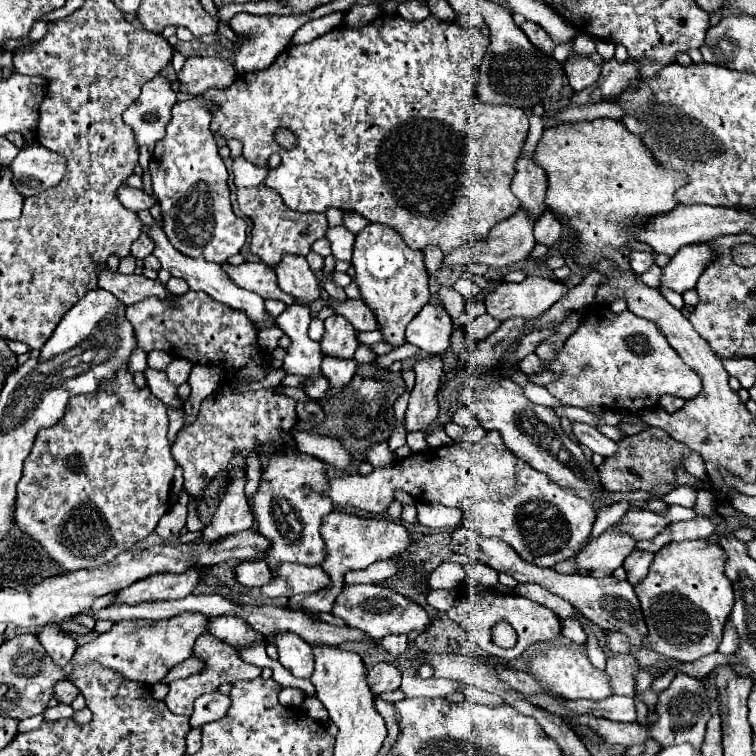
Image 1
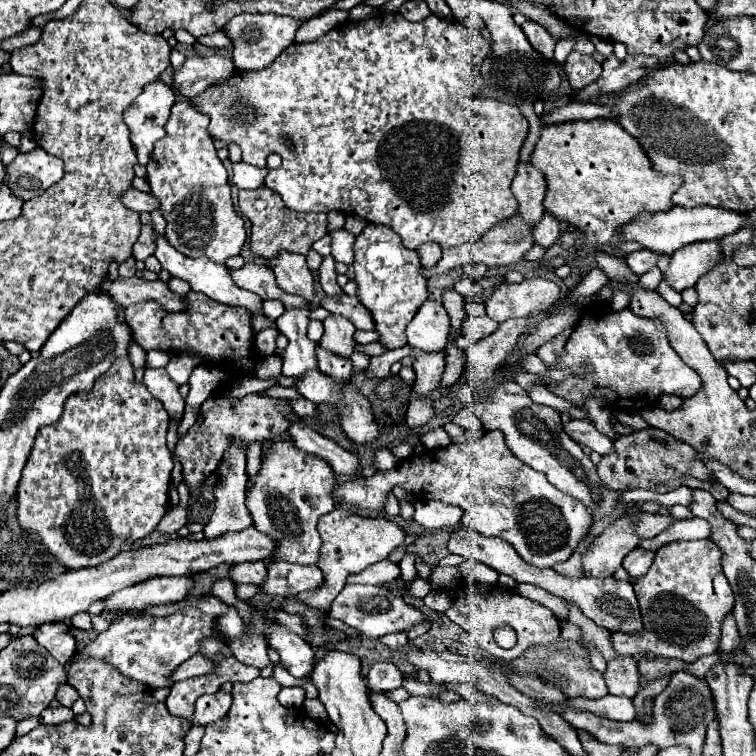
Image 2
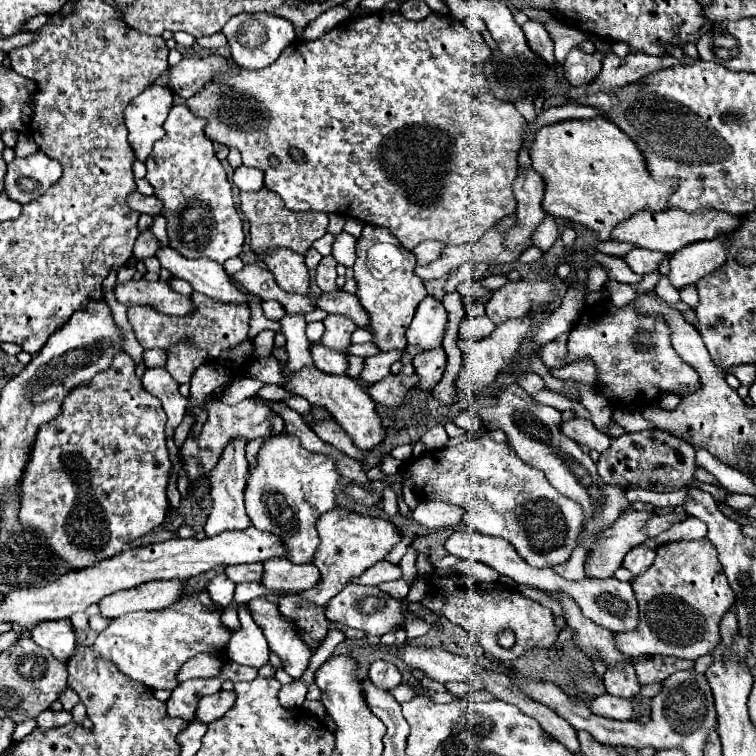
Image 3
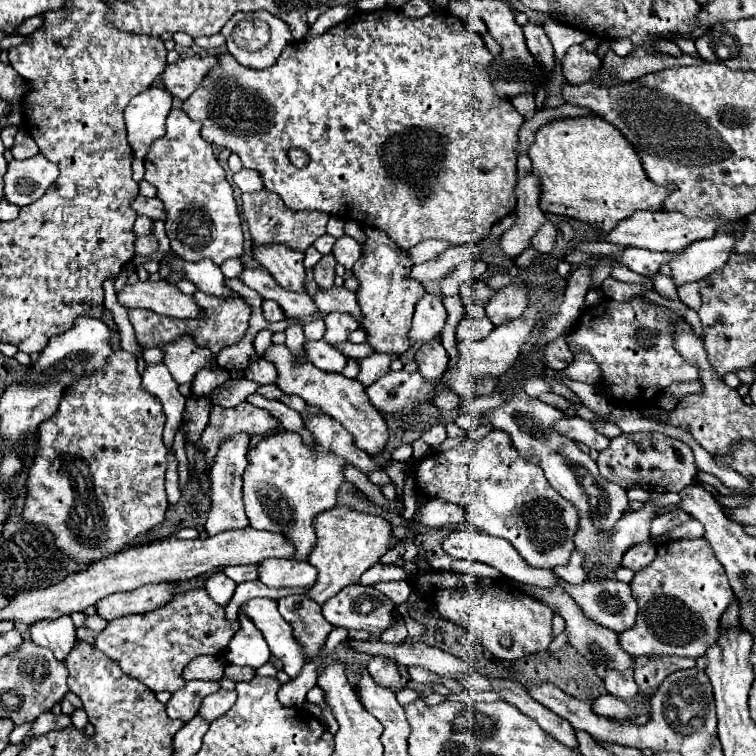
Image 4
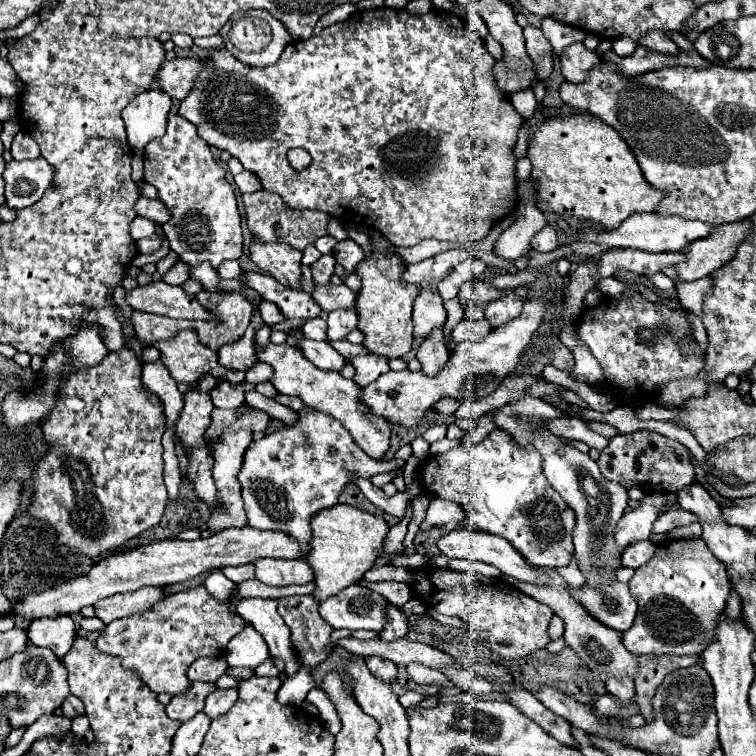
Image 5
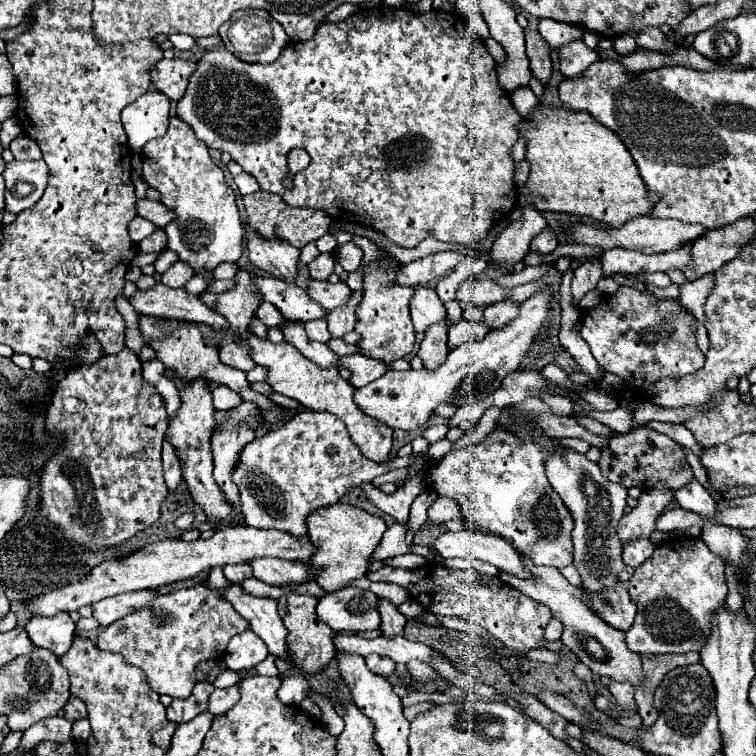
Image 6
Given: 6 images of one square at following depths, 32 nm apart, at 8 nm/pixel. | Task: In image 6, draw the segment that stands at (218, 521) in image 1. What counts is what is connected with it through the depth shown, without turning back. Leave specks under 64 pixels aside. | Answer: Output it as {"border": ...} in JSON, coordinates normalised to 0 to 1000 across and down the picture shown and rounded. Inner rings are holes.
{"border":[[[323,529],[315,540],[304,542],[304,558],[296,558],[291,563],[291,571],[280,577],[283,635],[291,640],[296,659],[312,672],[312,683],[317,685],[317,693],[323,693],[323,680],[317,672],[317,648],[307,638],[307,624],[312,622],[320,593],[336,582],[336,566],[325,563],[323,553],[339,545],[341,540]]]}

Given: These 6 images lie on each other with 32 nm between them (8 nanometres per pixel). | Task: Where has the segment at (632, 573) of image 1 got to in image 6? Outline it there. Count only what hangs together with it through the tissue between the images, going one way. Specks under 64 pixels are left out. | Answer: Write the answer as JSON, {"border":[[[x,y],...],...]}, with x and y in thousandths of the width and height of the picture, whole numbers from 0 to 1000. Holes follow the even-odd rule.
{"border":[[[836,714],[831,720],[825,720],[825,733],[823,733],[823,741],[828,749],[836,749],[836,751],[844,751],[847,746],[852,746],[862,730],[865,730],[865,720],[860,714]]]}

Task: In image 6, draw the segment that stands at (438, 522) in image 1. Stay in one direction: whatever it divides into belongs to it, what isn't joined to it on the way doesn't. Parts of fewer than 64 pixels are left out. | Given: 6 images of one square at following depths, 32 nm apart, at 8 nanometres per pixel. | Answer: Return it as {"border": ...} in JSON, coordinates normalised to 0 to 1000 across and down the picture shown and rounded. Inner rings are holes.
{"border":[[[577,659],[574,667],[566,672],[566,690],[601,690],[601,688],[611,688],[614,680],[608,677],[608,669],[603,667],[603,661],[598,659]]]}

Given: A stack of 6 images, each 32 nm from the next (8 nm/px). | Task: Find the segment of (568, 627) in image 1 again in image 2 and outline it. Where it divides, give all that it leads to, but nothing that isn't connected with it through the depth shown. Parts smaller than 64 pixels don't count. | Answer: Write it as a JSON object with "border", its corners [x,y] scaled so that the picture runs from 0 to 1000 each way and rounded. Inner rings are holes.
{"border":[[[747,820],[742,828],[742,841],[765,849],[770,845],[769,833],[751,820]]]}

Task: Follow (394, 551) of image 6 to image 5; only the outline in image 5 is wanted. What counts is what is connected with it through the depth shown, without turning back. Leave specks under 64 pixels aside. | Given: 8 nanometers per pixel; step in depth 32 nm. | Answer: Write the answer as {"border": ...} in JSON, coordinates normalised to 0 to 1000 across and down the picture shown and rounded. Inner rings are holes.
{"border":[[[542,664],[537,673],[537,680],[529,693],[519,696],[516,704],[513,704],[513,712],[508,717],[508,733],[516,733],[516,730],[524,730],[524,733],[532,733],[534,730],[534,709],[537,709],[538,696],[545,687],[545,664]]]}

